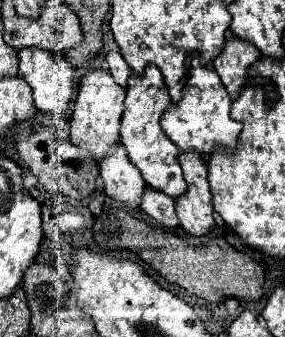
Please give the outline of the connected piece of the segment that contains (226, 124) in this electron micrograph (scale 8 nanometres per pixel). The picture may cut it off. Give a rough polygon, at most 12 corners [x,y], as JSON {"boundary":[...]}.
{"boundary":[[193,53],[161,129],[207,159],[233,149],[241,123],[217,71]]}

